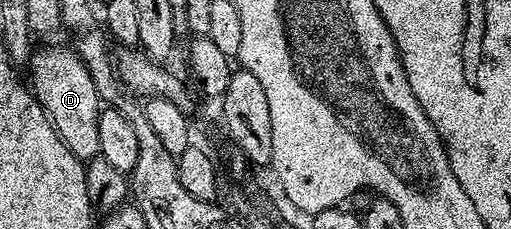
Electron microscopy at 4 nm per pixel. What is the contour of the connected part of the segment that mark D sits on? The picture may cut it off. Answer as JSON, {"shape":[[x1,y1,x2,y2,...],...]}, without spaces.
{"shape":[[71,47,44,48,32,60,32,93,42,110,50,118,54,130,66,142,66,150,82,162,87,162,100,155,98,142,98,118,102,111,102,101,90,78,90,70,73,52]]}

